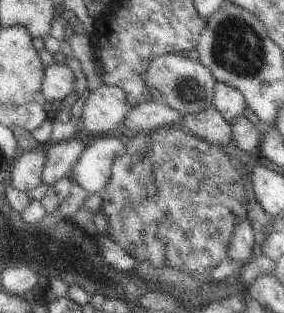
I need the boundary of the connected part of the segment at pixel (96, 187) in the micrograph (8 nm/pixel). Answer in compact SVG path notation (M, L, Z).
M125 135L98 136L94 144L88 146L70 177L74 183L82 186L88 194L101 194L109 184L115 159L125 152Z

